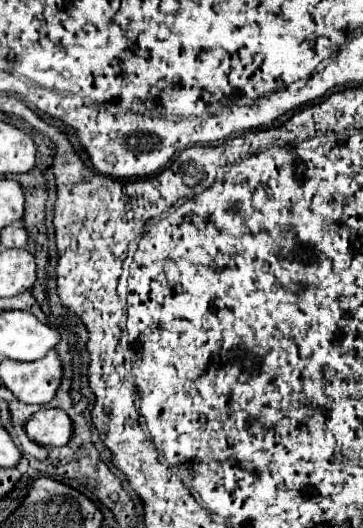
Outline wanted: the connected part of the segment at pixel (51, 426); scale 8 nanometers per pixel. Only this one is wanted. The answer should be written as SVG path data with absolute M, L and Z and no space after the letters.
M41 409L25 423L25 433L31 441L43 447L61 447L71 437L71 419L61 409Z

